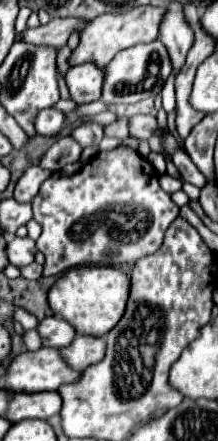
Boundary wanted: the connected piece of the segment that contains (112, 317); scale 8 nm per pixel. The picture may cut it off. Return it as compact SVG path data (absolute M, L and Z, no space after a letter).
M81 265L59 275L59 279L47 293L47 303L51 311L71 323L77 333L103 337L117 325L119 315L123 315L127 301L127 285L127 275L115 267Z

